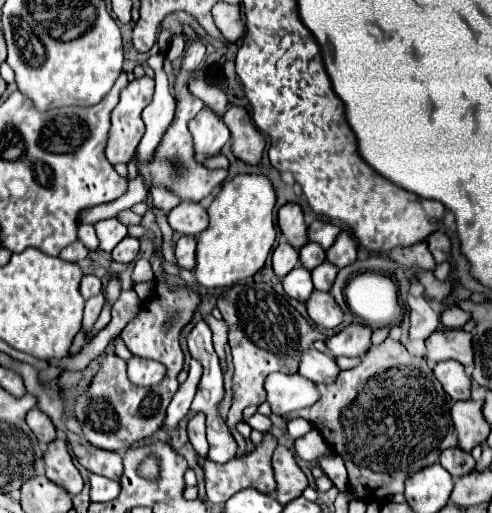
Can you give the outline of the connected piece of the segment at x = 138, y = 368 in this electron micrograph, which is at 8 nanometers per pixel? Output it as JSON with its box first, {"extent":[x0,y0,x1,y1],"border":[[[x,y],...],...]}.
{"extent":[128,357,166,387],"border":[[[132,357],[128,361],[128,379],[136,387],[152,387],[158,385],[166,375],[166,367],[158,361],[148,361],[142,357]]]}

